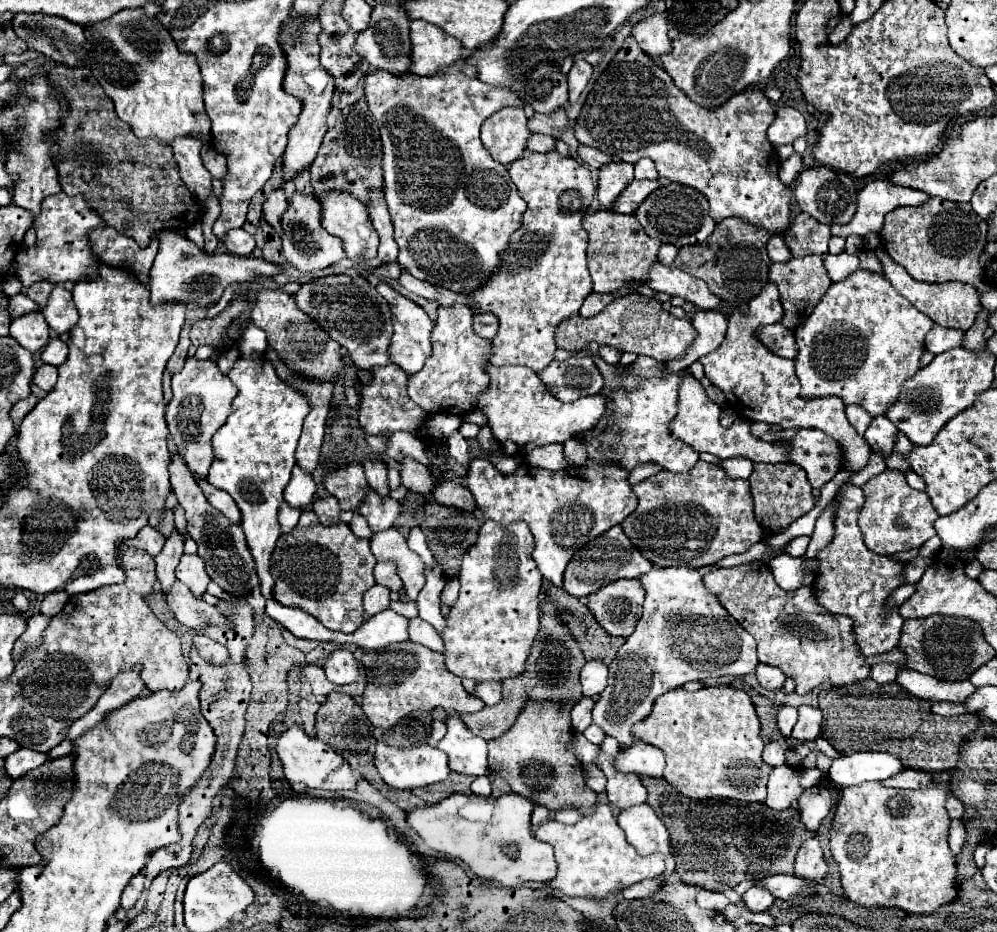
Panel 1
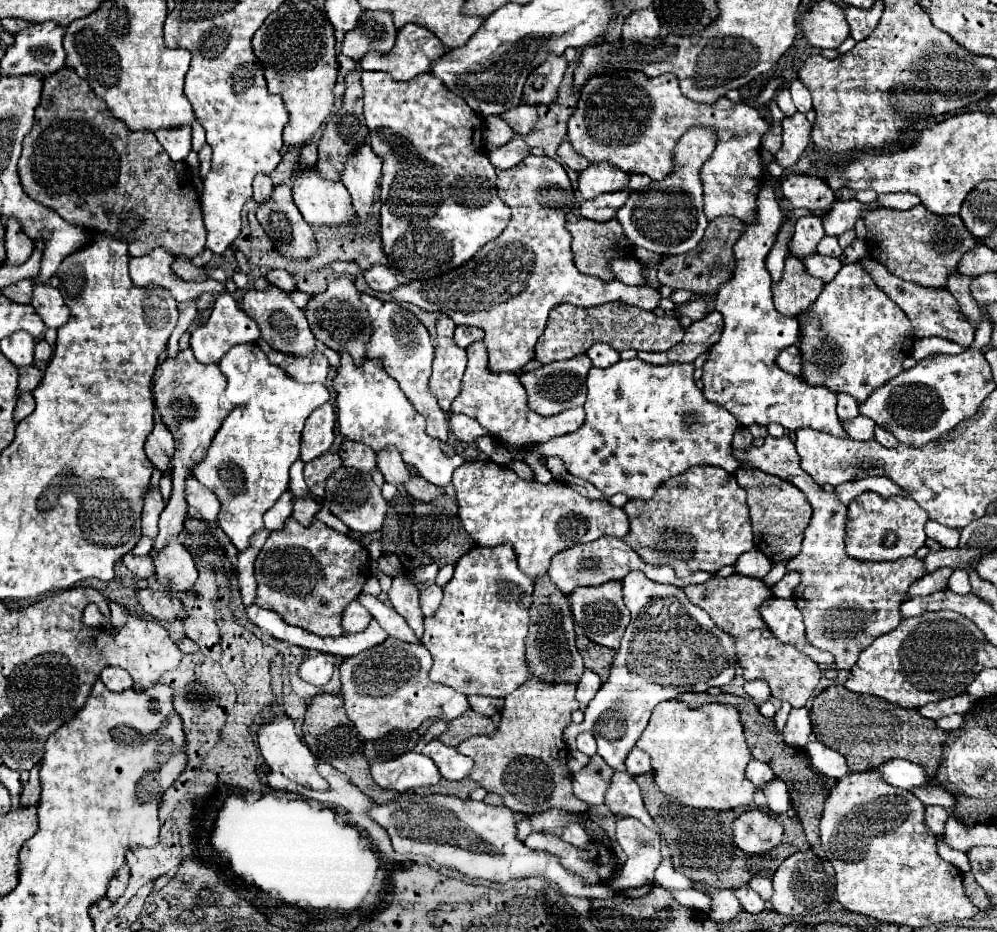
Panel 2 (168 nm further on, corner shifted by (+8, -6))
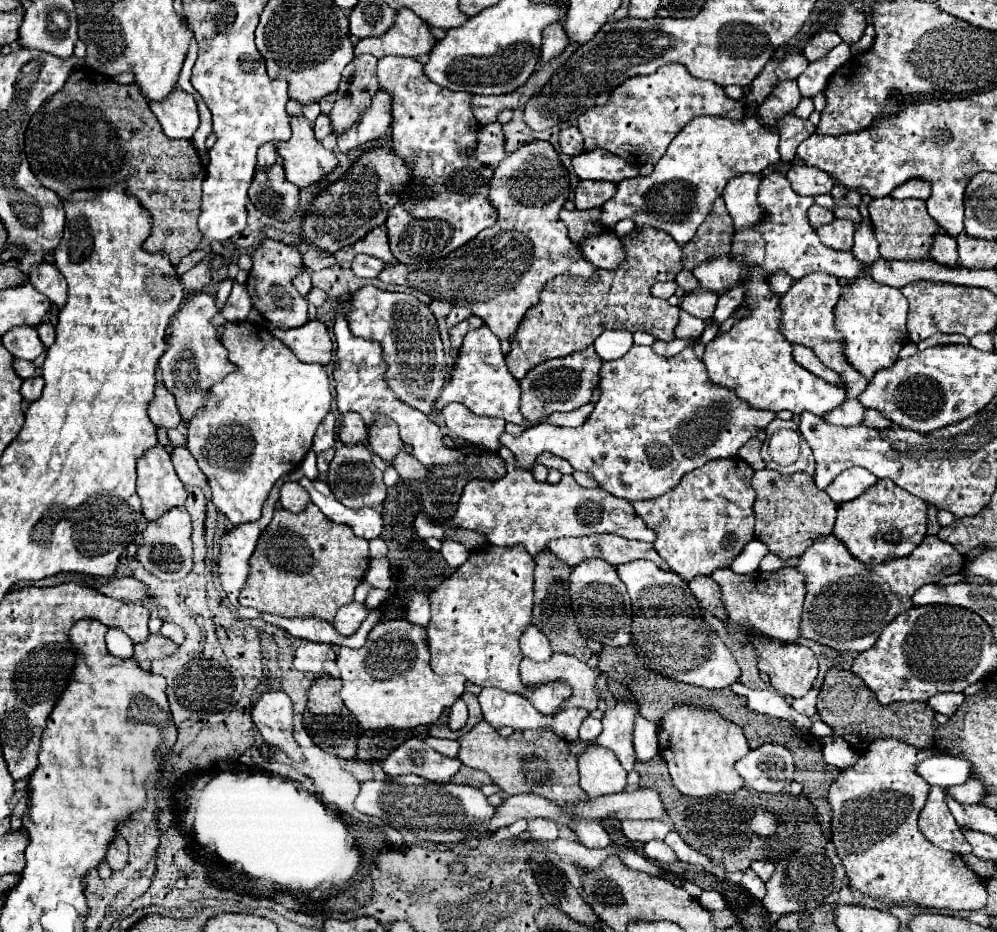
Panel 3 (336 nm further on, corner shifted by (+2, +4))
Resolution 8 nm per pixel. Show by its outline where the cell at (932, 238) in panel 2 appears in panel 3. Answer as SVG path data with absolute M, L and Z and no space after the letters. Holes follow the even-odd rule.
M892 196L870 200L868 204L870 220L874 224L874 234L880 244L880 256L888 260L916 260L930 258L930 244L936 232L936 220L926 212L924 200L894 200Z

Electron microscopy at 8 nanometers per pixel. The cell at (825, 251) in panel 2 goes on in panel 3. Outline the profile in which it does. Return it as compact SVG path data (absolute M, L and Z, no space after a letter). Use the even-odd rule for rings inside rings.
M834 218L830 224L824 224L816 230L820 242L832 250L852 250L854 232L856 224L844 218Z

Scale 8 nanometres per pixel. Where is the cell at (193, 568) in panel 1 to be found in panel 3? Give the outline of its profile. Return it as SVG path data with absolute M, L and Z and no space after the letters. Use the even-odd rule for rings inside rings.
M168 508L158 520L148 522L142 530L142 542L138 546L138 562L160 580L180 580L192 570L192 542L190 542L190 514L182 508Z

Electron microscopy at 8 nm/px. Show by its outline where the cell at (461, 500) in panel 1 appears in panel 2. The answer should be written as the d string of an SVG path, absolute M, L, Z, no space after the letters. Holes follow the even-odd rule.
M412 476L404 486L406 486L406 490L408 490L408 494L410 494L412 498L422 500L422 502L436 500L440 494L444 494L442 488L438 488L438 486L430 484L430 482L426 482L422 476Z

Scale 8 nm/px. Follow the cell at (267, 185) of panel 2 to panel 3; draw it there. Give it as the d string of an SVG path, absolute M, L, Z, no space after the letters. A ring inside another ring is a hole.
M266 142L258 148L258 168L270 168L276 162L276 146Z

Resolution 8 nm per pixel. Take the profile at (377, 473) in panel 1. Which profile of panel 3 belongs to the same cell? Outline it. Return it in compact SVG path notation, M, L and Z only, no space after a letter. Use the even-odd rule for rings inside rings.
M348 412L342 416L340 422L340 434L338 434L340 442L348 442L348 444L358 444L364 442L366 444L366 424L364 420L360 420L360 416L356 416L354 412Z

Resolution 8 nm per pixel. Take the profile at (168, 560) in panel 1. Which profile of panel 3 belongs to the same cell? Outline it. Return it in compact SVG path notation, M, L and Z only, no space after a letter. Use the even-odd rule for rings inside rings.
M192 292L186 294L184 302L180 304L180 310L170 318L168 324L170 338L168 348L160 358L160 370L164 386L174 394L184 420L190 420L204 406L204 394L212 384L220 382L228 372L236 370L228 360L222 342L218 340L216 326L212 324L216 322L216 318L218 308L214 296L208 292Z

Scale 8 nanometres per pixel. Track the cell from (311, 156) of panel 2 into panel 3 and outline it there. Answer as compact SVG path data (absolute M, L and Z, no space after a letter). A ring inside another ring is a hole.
M326 114L318 116L318 120L314 122L314 132L316 132L318 140L322 140L324 136L328 136L332 132L332 124L330 124L330 118Z

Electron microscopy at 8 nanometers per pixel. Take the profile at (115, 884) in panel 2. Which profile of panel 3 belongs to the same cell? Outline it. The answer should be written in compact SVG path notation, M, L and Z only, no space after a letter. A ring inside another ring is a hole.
M116 834L114 840L110 842L106 852L106 862L110 864L112 870L120 870L128 862L128 844L120 834Z

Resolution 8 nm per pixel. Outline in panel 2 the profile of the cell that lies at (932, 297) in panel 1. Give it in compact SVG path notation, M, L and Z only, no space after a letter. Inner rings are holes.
M864 258L864 260L860 260L860 264L872 276L872 280L880 286L880 290L884 290L906 312L906 316L910 318L910 322L914 326L914 336L916 338L940 336L940 338L958 342L964 348L968 348L972 344L974 328L970 328L970 322L960 312L956 298L946 288L926 288L926 286L920 286L920 284L896 278L894 274L890 274L886 270L884 264L880 264L878 260L872 260L872 258Z

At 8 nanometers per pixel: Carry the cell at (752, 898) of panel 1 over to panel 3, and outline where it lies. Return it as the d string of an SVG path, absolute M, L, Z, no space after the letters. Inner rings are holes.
M746 870L746 872L744 872L744 876L742 876L742 886L744 886L752 896L756 896L758 900L762 900L764 894L766 894L764 882L762 882L752 870Z

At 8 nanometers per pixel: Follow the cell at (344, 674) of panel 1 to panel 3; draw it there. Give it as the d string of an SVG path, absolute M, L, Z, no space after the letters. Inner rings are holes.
M302 642L302 646L294 654L294 668L300 672L322 674L326 660L334 660L334 650L330 644Z

